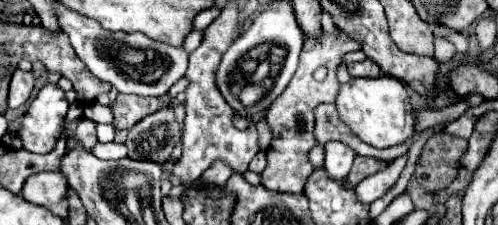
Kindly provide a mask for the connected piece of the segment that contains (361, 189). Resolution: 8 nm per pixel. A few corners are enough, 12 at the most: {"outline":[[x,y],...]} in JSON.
{"outline":[[408,155],[354,187],[358,201],[370,205],[398,181]]}

